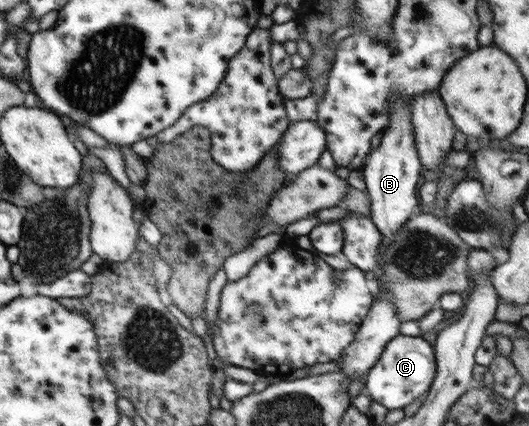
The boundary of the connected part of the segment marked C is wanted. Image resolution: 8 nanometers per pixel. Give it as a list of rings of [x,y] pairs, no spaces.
[[[400,332],[385,346],[379,361],[365,378],[366,394],[388,410],[403,409],[422,394],[428,393],[436,374],[435,350],[422,336],[406,336]]]

